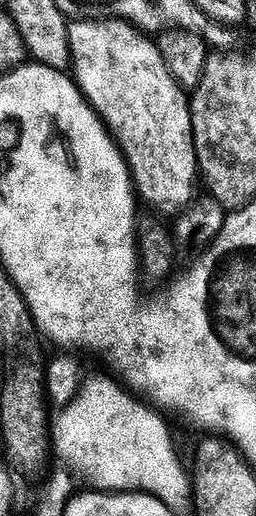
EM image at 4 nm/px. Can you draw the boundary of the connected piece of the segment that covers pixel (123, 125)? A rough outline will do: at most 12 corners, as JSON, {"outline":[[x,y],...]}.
{"outline":[[131,21],[69,27],[73,79],[137,195],[185,209],[187,89]]}

